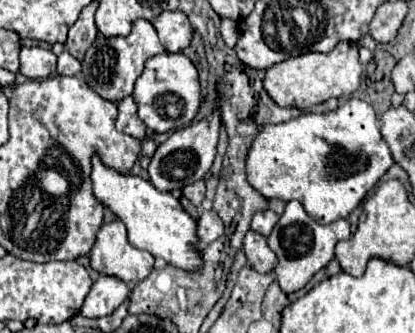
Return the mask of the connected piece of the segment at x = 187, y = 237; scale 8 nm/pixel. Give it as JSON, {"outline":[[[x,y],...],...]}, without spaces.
{"outline":[[[95,156],[93,158],[93,194],[109,206],[117,218],[127,226],[129,242],[139,248],[147,250],[155,258],[163,258],[173,268],[185,270],[185,272],[201,272],[203,270],[203,256],[197,248],[197,218],[193,218],[185,208],[179,204],[179,200],[171,192],[159,192],[149,180],[143,180],[139,176],[131,174],[119,174],[111,168],[105,168],[103,162]]]}

